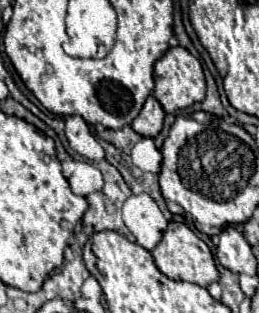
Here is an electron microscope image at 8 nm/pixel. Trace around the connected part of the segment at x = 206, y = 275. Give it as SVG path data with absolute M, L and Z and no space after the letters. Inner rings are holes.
M168 222L168 228L158 242L158 246L152 250L154 262L162 274L166 274L172 280L184 280L184 282L194 282L198 286L208 286L210 282L218 280L218 270L214 256L210 248L206 246L204 240L200 240L184 222Z

